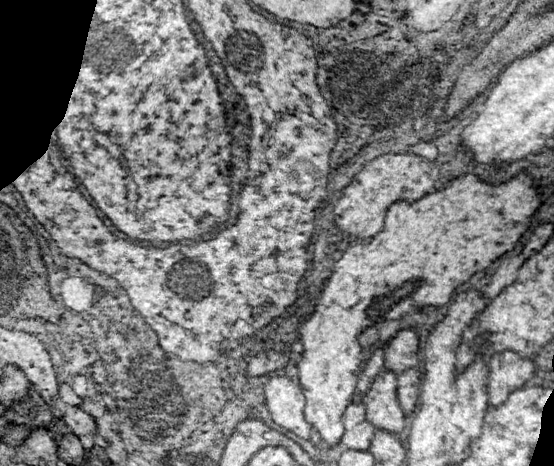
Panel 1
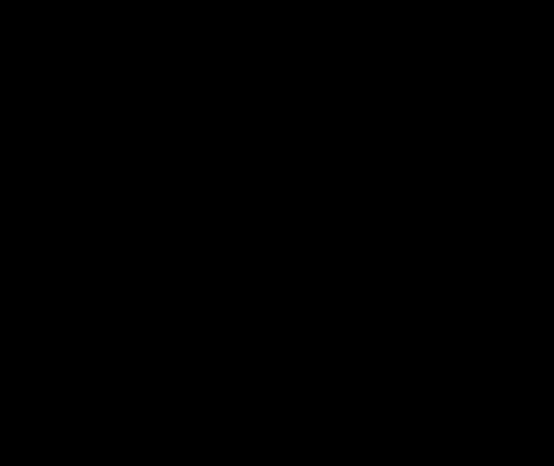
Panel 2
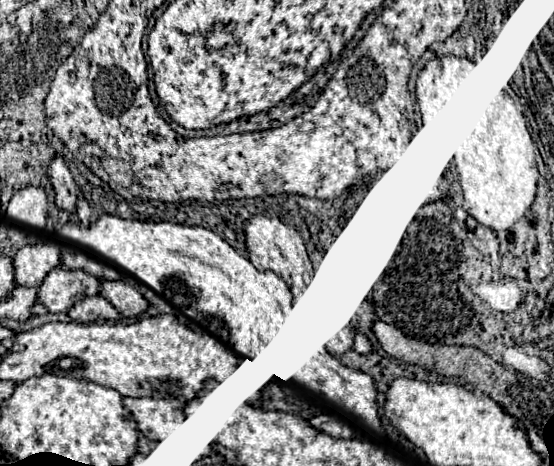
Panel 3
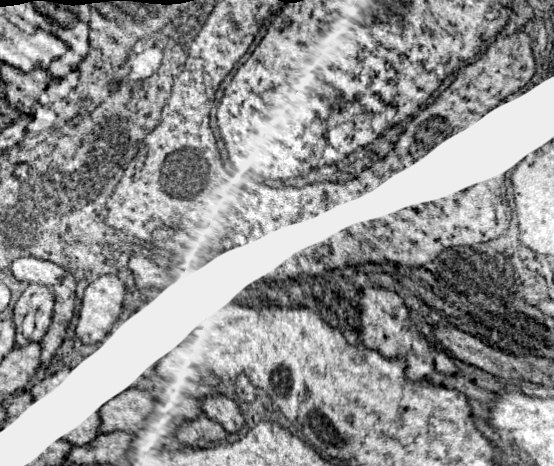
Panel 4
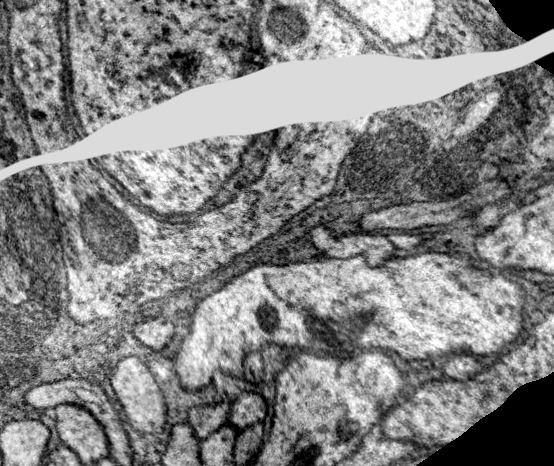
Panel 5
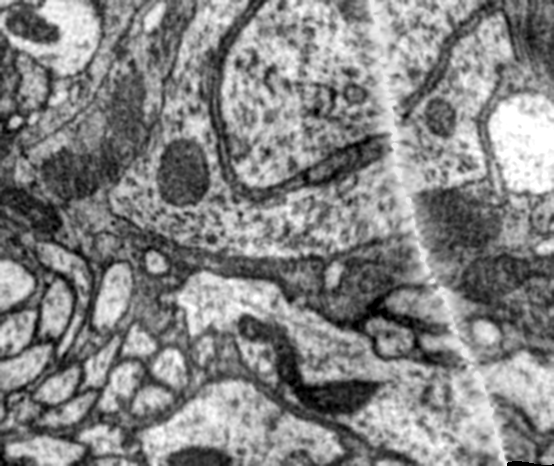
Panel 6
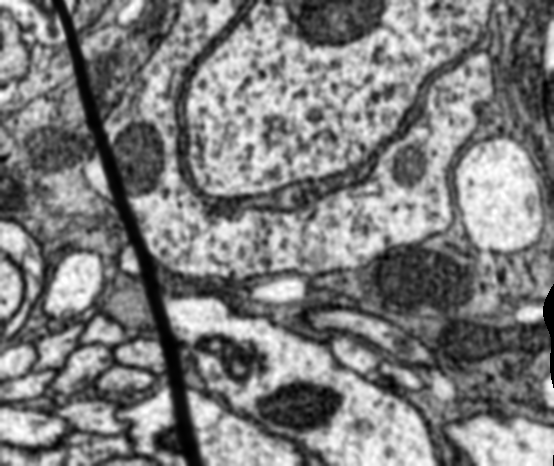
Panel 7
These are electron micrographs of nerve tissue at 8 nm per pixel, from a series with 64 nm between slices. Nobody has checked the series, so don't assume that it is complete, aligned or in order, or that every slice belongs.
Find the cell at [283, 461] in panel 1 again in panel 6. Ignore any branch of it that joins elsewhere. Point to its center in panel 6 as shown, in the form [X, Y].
[57, 306]

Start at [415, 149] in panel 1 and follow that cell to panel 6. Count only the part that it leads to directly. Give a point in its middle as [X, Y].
[432, 344]

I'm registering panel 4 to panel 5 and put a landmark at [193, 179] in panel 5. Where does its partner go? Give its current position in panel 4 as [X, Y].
[293, 155]

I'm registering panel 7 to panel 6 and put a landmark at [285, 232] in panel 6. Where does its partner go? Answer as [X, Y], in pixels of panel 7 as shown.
[240, 244]

